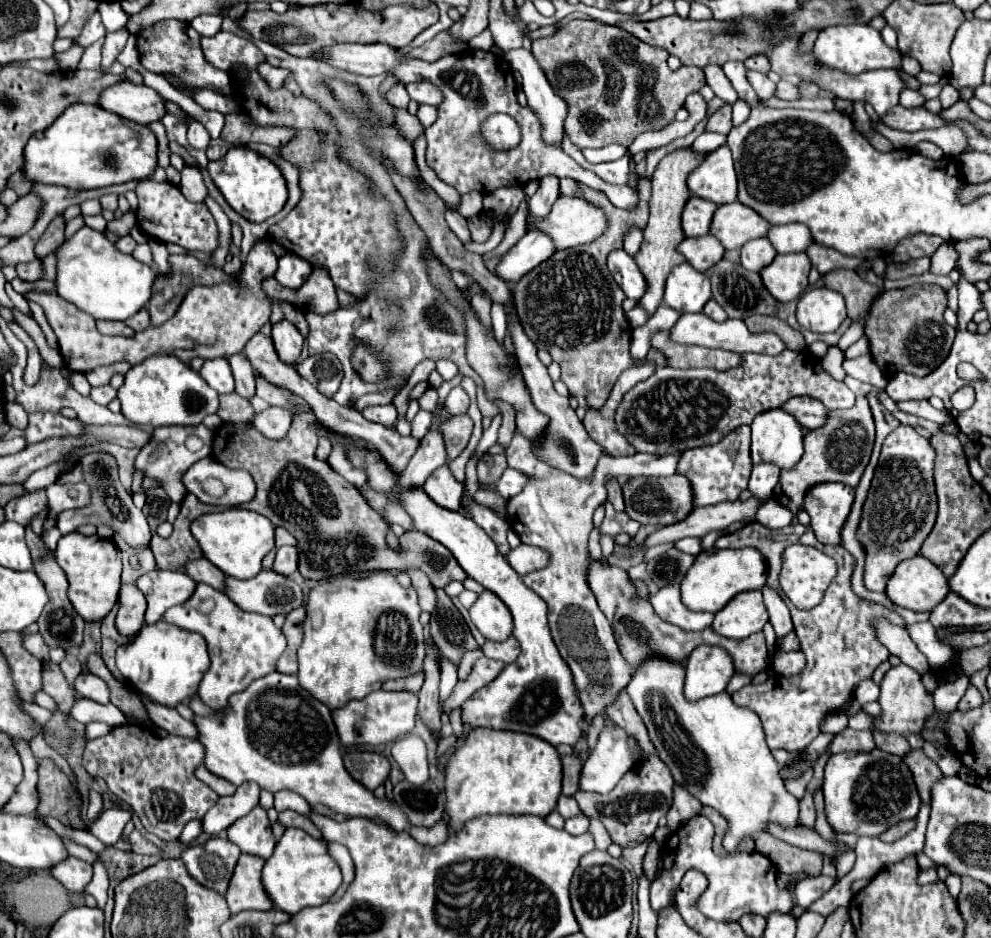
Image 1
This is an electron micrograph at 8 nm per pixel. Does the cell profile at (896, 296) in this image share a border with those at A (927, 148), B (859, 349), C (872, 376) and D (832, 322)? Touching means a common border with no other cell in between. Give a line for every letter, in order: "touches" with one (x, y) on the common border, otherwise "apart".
A: apart
B: touches (868, 343)
C: touches (878, 366)
D: apart

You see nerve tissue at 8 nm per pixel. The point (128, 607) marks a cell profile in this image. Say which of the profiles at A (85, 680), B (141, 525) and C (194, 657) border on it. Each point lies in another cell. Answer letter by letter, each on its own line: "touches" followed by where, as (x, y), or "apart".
A: apart
B: apart
C: touches (136, 632)

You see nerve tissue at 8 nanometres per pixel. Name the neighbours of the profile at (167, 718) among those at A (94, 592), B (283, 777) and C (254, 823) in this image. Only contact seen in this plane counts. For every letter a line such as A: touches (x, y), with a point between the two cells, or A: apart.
A: apart
B: touches (197, 728)
C: apart

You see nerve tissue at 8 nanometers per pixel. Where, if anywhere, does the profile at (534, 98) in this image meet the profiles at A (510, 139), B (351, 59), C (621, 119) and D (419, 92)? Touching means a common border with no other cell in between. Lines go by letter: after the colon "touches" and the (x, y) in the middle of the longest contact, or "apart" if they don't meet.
A: apart
B: touches (541, 128)
C: touches (552, 88)
D: apart

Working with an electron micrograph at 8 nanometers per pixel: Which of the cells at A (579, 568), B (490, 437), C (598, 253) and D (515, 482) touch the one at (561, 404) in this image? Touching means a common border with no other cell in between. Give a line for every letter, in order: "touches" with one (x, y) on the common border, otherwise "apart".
A: touches (562, 470)
B: apart
C: touches (525, 331)
D: apart

